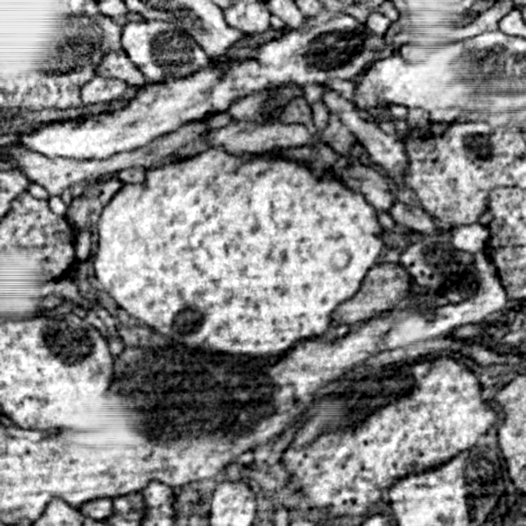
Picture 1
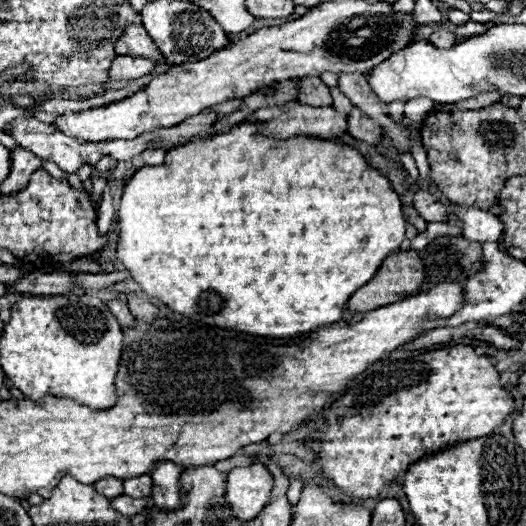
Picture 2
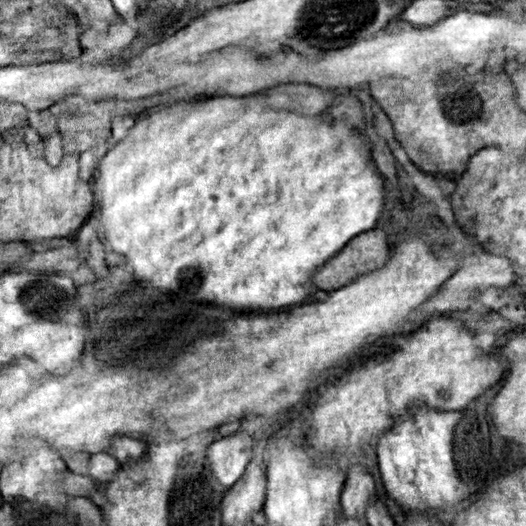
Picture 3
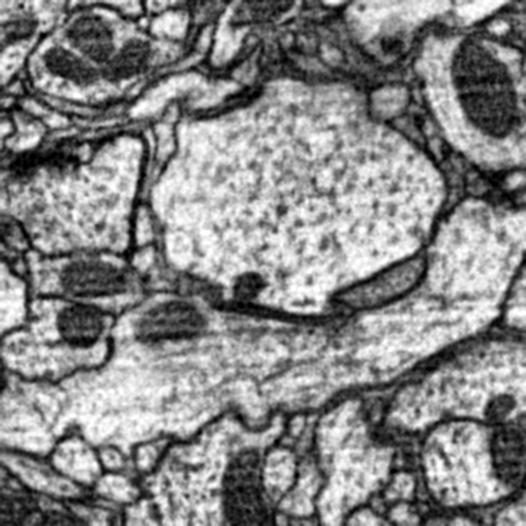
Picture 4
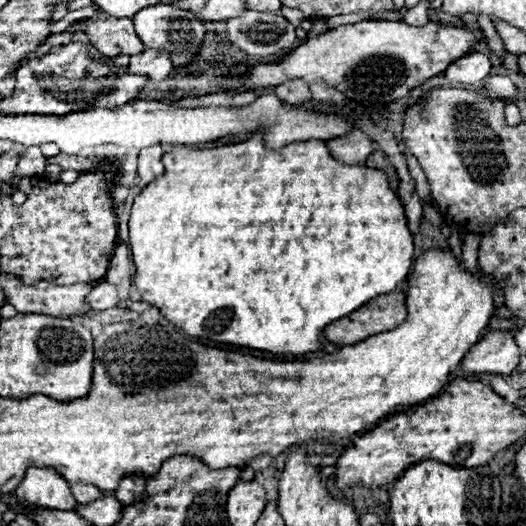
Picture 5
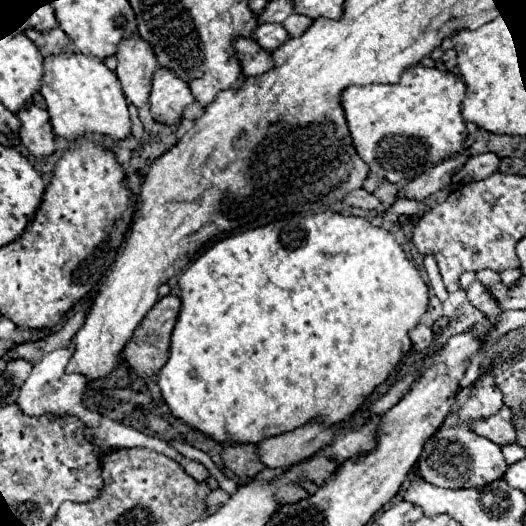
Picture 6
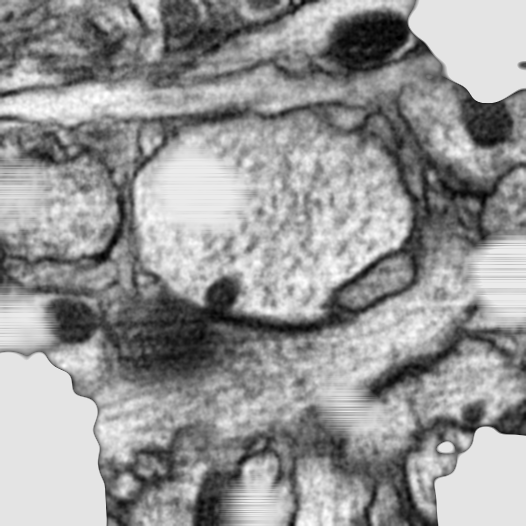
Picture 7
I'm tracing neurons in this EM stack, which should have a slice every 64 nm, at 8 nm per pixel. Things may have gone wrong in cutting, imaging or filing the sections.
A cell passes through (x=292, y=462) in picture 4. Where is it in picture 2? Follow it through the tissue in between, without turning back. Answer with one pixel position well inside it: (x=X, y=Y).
(x=248, y=487)

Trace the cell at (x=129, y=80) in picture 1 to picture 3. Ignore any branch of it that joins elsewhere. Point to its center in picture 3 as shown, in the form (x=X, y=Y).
(x=92, y=6)

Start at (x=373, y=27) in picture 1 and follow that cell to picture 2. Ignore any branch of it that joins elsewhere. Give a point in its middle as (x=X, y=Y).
(x=405, y=5)

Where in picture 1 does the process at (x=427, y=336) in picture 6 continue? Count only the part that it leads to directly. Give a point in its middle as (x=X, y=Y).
(x=133, y=175)

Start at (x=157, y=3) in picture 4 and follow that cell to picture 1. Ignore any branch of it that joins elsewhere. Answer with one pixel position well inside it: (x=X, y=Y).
(x=161, y=50)

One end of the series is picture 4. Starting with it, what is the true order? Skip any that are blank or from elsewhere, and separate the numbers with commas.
4, 5, 7, 3, 6, 2, 1

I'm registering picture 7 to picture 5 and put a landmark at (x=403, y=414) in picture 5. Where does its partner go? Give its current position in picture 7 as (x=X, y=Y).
(x=414, y=376)

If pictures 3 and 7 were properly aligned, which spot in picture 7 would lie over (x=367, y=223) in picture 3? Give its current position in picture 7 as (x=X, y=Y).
(x=396, y=244)

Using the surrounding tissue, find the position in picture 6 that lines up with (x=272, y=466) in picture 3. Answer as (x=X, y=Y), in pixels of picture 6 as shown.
(x=128, y=117)

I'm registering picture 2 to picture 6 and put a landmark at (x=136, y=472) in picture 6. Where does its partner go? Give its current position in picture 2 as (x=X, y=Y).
(x=466, y=173)

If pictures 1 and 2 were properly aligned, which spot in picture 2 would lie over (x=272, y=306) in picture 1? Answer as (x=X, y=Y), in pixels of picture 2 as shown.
(x=290, y=293)

